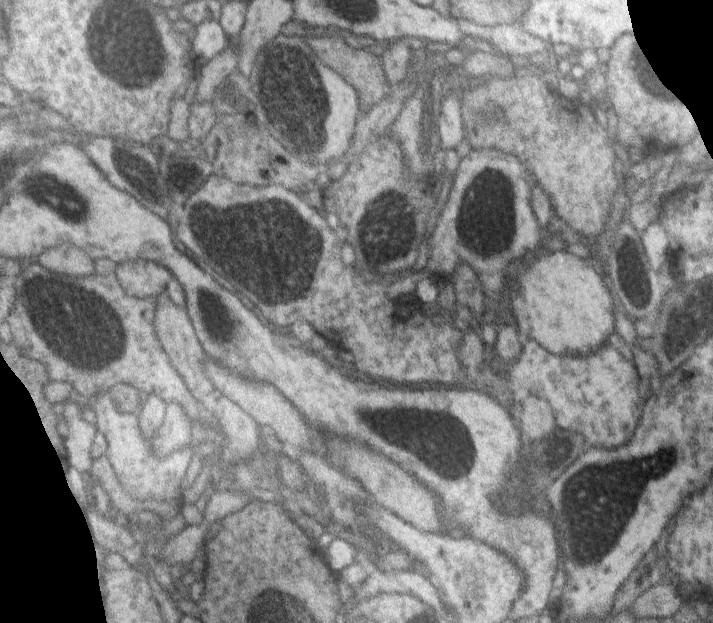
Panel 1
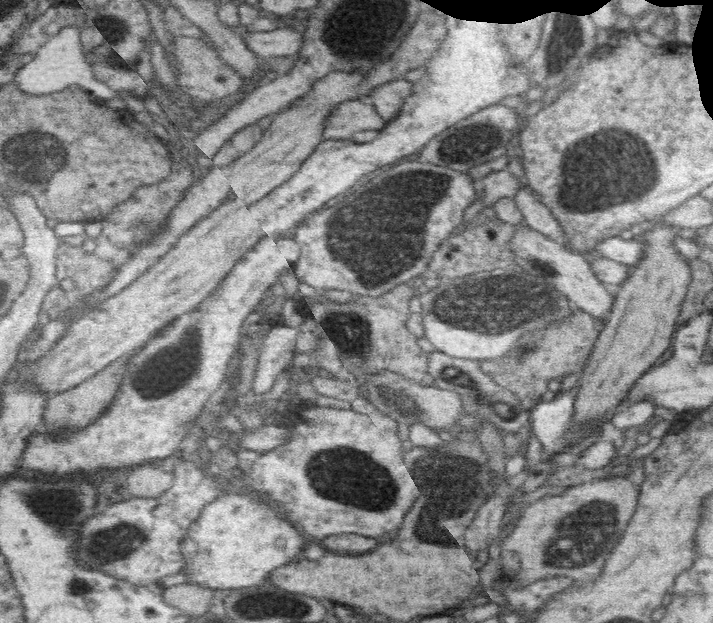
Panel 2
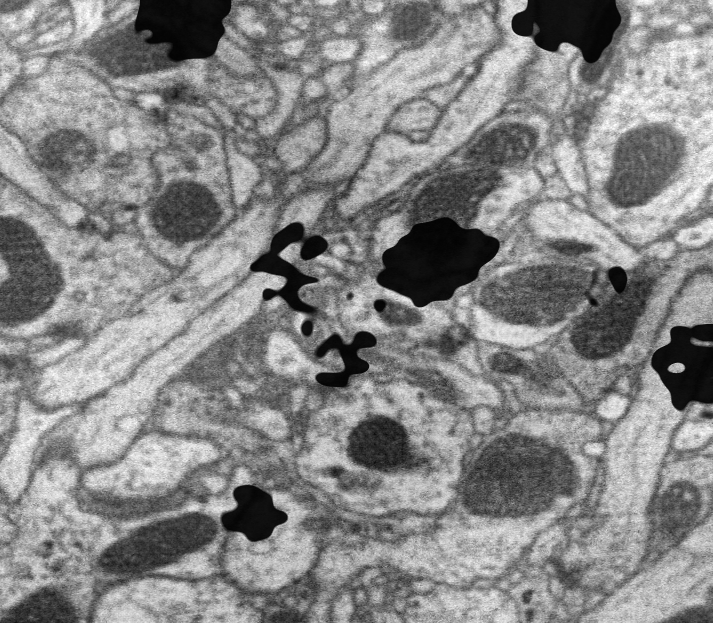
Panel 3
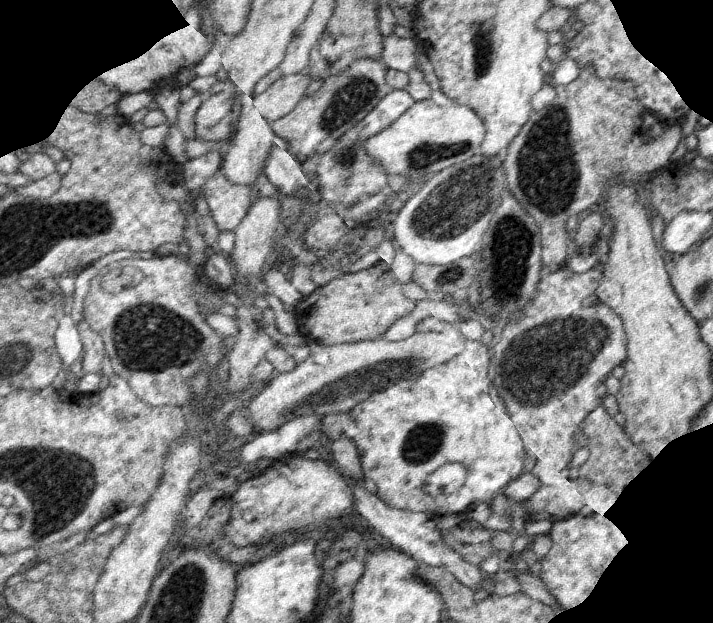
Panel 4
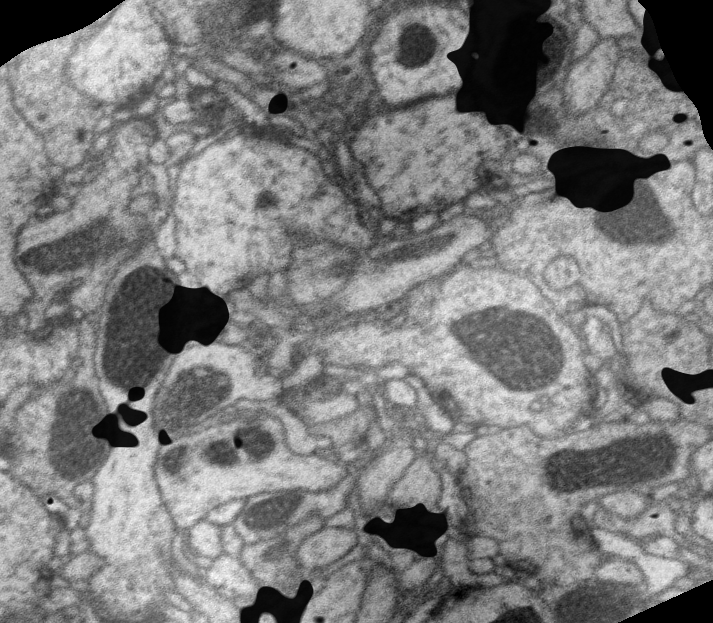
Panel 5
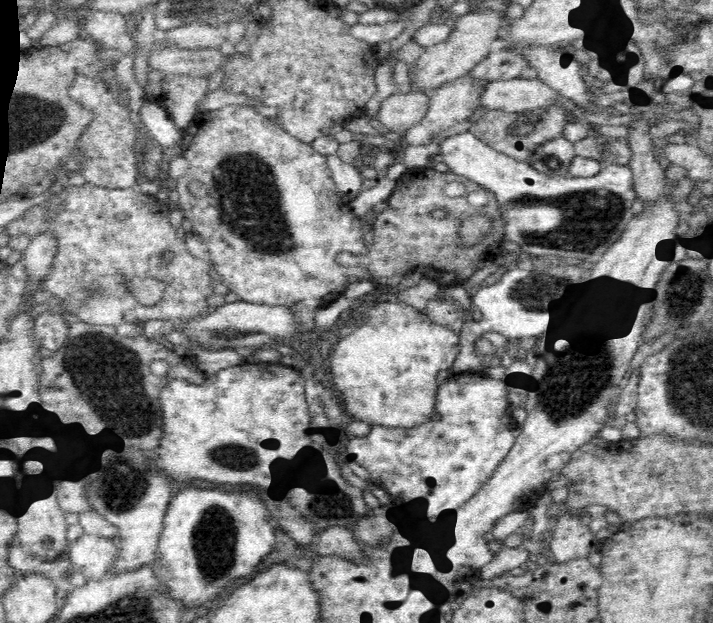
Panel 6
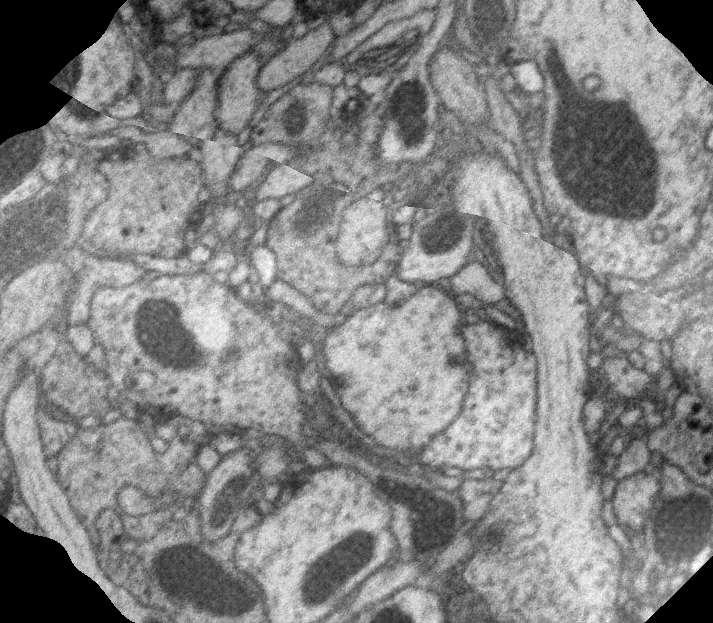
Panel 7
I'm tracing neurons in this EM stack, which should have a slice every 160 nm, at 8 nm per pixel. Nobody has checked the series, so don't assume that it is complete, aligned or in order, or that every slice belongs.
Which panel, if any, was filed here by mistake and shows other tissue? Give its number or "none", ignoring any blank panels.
none

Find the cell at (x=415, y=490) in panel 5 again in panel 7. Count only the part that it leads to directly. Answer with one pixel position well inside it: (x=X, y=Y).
(x=255, y=161)

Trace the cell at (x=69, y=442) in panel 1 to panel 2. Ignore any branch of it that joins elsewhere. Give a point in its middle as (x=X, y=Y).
(x=282, y=3)

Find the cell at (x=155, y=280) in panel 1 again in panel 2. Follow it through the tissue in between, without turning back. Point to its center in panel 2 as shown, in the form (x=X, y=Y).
(x=388, y=100)

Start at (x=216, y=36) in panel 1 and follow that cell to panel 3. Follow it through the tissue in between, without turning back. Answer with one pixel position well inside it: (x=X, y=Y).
(x=699, y=233)

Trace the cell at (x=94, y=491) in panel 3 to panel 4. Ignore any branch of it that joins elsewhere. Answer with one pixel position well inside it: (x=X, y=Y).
(x=274, y=595)

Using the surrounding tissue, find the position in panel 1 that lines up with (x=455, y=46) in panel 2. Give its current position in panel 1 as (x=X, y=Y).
(x=61, y=234)

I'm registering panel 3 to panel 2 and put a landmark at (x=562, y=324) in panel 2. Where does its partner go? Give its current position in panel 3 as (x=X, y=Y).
(x=627, y=311)

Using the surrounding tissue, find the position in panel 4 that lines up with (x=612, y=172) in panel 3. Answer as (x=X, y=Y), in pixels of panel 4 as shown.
(x=466, y=55)

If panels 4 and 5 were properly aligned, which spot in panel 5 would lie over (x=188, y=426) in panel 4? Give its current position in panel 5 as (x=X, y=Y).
(x=494, y=252)

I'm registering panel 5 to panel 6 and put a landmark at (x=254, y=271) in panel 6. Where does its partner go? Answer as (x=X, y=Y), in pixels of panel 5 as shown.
(x=483, y=293)

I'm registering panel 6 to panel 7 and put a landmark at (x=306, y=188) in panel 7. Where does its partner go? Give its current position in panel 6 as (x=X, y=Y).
(x=453, y=164)

